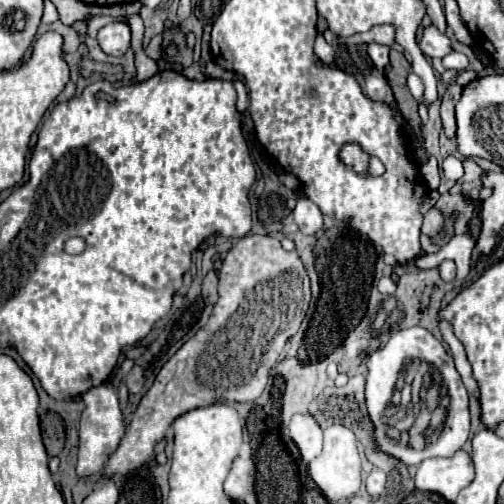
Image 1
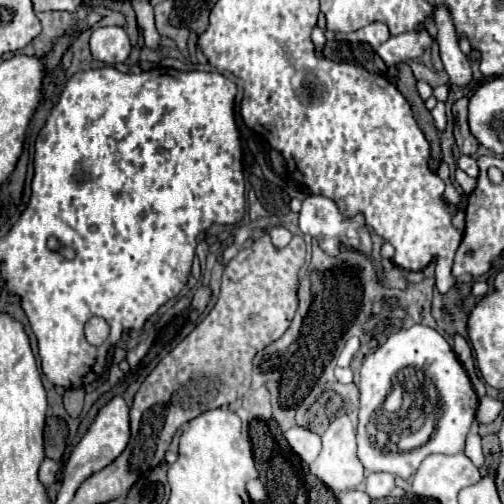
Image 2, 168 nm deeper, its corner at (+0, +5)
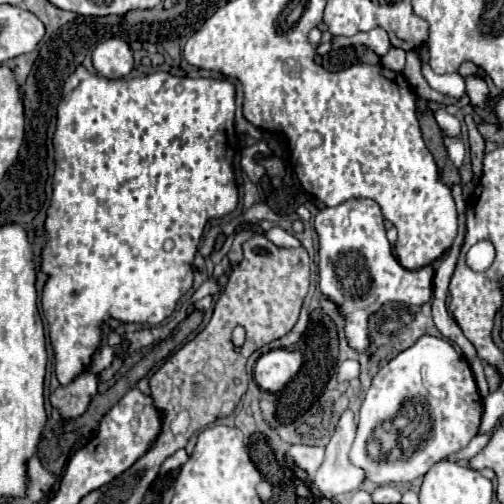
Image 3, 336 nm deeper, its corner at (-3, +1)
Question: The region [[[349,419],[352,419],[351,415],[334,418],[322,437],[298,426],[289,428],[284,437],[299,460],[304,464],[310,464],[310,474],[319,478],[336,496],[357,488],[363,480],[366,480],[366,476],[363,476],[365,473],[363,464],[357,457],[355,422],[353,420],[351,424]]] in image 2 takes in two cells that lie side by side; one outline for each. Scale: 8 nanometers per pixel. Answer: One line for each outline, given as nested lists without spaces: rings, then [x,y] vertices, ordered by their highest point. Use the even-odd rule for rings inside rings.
[[[340,415],[340,417],[336,417],[331,421],[322,435],[321,453],[310,464],[310,474],[319,478],[325,484],[325,487],[328,487],[330,491],[332,490],[336,496],[357,488],[363,480],[366,480],[366,476],[363,476],[365,473],[363,464],[357,457],[355,422],[353,420],[351,424],[349,419],[352,419],[351,415]]]
[[[293,426],[285,432],[284,438],[304,464],[312,464],[321,453],[322,437],[306,428]]]

